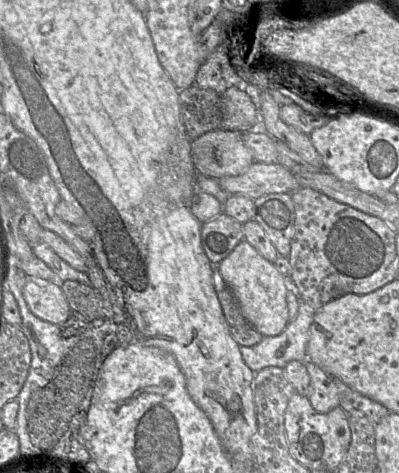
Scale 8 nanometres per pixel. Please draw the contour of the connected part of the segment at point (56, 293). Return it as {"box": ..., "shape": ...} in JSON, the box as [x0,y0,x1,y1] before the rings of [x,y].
{"box":[22,276,70,324],"shape":[[[26,276],[22,294],[31,313],[43,321],[63,324],[70,317],[67,300],[52,281]]]}

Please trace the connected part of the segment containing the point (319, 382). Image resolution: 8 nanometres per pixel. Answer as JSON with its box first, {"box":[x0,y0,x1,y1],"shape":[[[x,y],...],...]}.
{"box":[305,360,339,413],"shape":[[[305,360],[310,376],[308,399],[319,413],[328,413],[339,406],[339,393],[334,379],[310,360]]]}

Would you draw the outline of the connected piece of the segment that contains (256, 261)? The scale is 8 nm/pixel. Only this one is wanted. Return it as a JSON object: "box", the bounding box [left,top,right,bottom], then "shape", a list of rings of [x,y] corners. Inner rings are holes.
{"box":[217,241,289,336],"shape":[[[247,241],[238,244],[217,268],[229,286],[247,322],[264,336],[277,336],[289,323],[286,278],[274,263],[262,257]]]}

